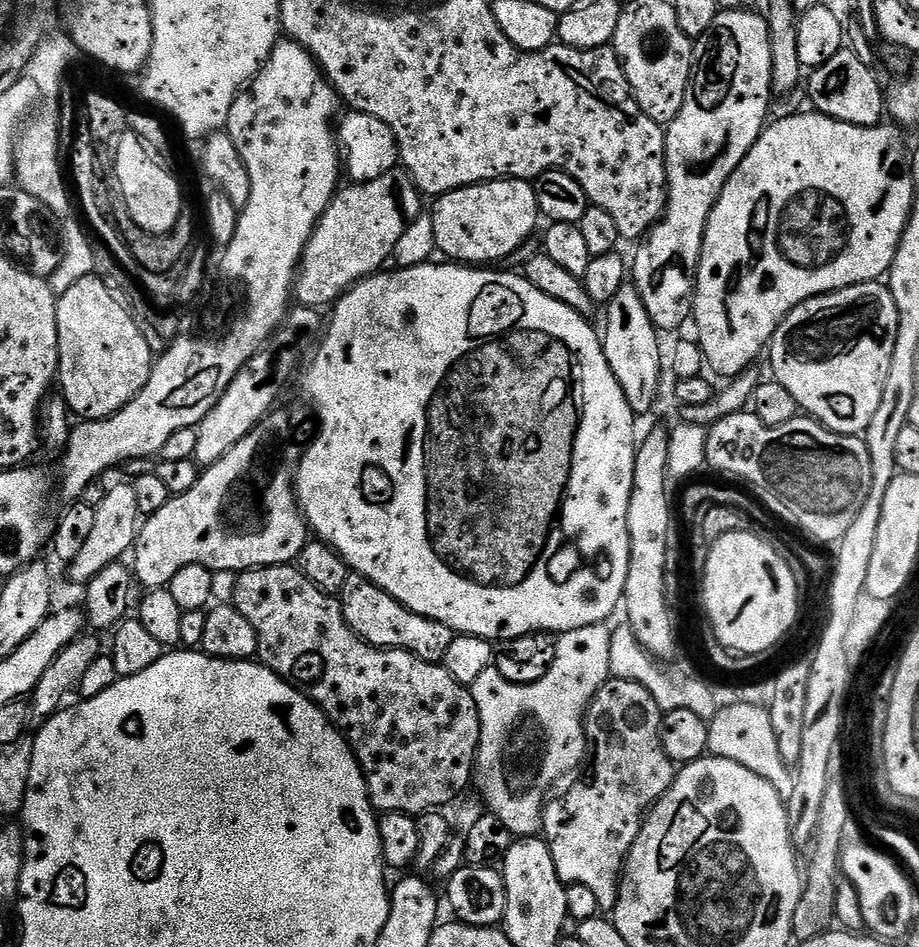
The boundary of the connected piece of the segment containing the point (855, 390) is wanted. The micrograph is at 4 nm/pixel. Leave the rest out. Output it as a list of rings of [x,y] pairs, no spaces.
[[[880,282],[855,284],[837,292],[812,296],[786,313],[774,330],[766,356],[772,359],[775,383],[786,386],[786,390],[794,394],[797,405],[811,419],[819,420],[838,434],[860,436],[866,432],[874,412],[878,410],[898,322],[898,307],[892,291]]]

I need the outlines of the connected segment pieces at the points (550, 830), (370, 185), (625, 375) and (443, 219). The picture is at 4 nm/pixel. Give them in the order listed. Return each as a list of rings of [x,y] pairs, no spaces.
[[[608,679],[588,703],[584,718],[586,755],[578,772],[580,777],[557,800],[549,799],[544,806],[542,836],[548,842],[561,880],[565,885],[587,886],[594,893],[594,898],[598,898],[601,910],[615,908],[628,851],[634,846],[646,813],[666,794],[678,771],[666,750],[662,750],[661,715],[661,708],[651,697],[650,690],[633,680]]]
[[[393,170],[382,174],[382,178],[367,180],[364,184],[355,182],[341,187],[333,196],[328,208],[321,214],[304,253],[298,263],[298,275],[294,280],[294,296],[303,307],[309,310],[327,309],[345,290],[352,287],[358,280],[371,276],[373,272],[381,271],[384,263],[389,263],[394,246],[398,238],[406,230],[410,221],[421,215],[420,200],[422,193],[416,188],[412,177],[403,170]]]
[[[625,282],[603,309],[604,328],[602,327],[602,343],[606,362],[618,378],[618,386],[622,386],[622,394],[626,394],[626,402],[633,414],[648,412],[656,404],[656,395],[660,392],[660,376],[662,369],[662,340],[658,337],[658,329],[652,325],[650,314],[646,314],[646,306],[642,306],[642,298],[635,284]]]
[[[488,180],[485,184],[471,184],[439,197],[430,209],[434,222],[436,247],[445,252],[447,259],[465,266],[492,266],[495,260],[504,260],[511,252],[516,252],[524,244],[524,239],[536,228],[536,220],[541,219],[540,207],[531,183],[526,180]]]

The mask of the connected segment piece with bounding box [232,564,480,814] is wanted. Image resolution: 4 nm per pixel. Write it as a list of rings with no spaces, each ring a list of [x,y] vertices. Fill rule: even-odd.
[[[271,564],[269,568],[250,568],[247,572],[239,573],[236,577],[232,604],[243,614],[246,622],[250,622],[250,626],[254,626],[254,634],[258,638],[256,656],[259,663],[265,664],[274,674],[278,674],[282,679],[287,680],[289,684],[297,688],[298,691],[304,693],[305,696],[309,696],[327,714],[328,720],[347,740],[352,748],[352,753],[356,755],[356,761],[360,763],[360,768],[364,771],[368,797],[372,799],[372,806],[377,813],[406,812],[419,814],[440,810],[445,807],[443,804],[450,803],[467,784],[471,785],[473,783],[476,746],[480,741],[478,710],[471,691],[465,685],[458,683],[446,671],[443,663],[422,662],[422,658],[397,648],[376,648],[372,644],[367,644],[357,636],[354,629],[346,622],[346,618],[340,609],[339,599],[335,595],[323,592],[306,574],[292,564]]]

